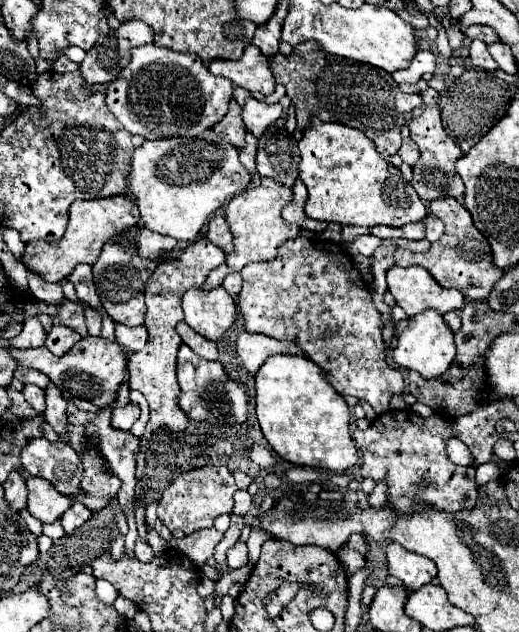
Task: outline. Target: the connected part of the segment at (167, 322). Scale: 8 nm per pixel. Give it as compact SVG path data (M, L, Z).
M200 237L198 241L188 245L178 257L162 261L146 283L144 297L146 297L148 311L146 311L144 325L148 329L148 341L142 351L134 353L128 359L128 369L130 369L128 385L130 389L138 389L140 393L144 393L144 397L148 399L152 431L158 431L160 427L168 427L172 429L174 437L178 437L178 433L184 433L184 427L188 425L186 413L178 407L180 387L176 381L176 355L182 345L182 339L176 333L176 323L184 319L182 295L192 287L202 287L208 273L214 267L220 267L224 259L226 259L226 253L218 245L210 243L206 237Z

